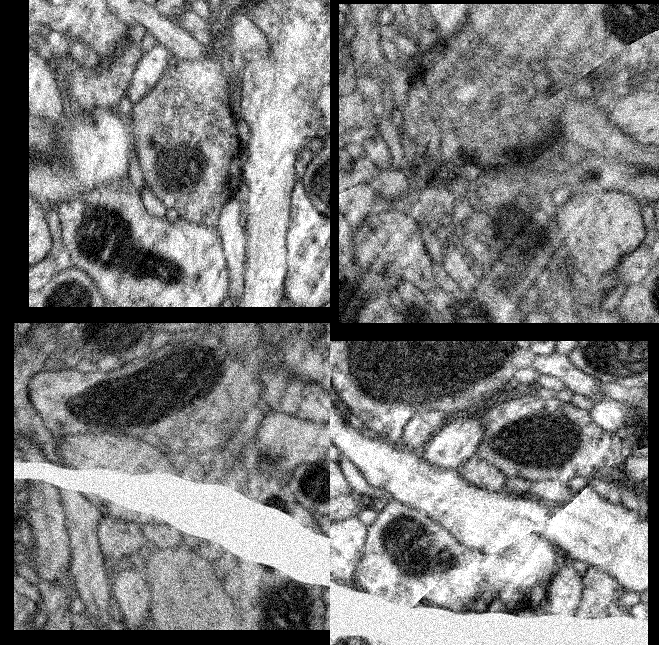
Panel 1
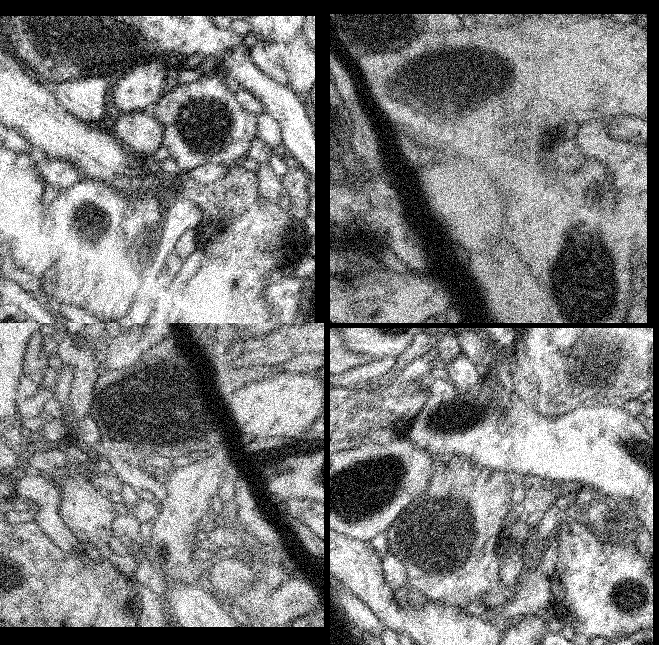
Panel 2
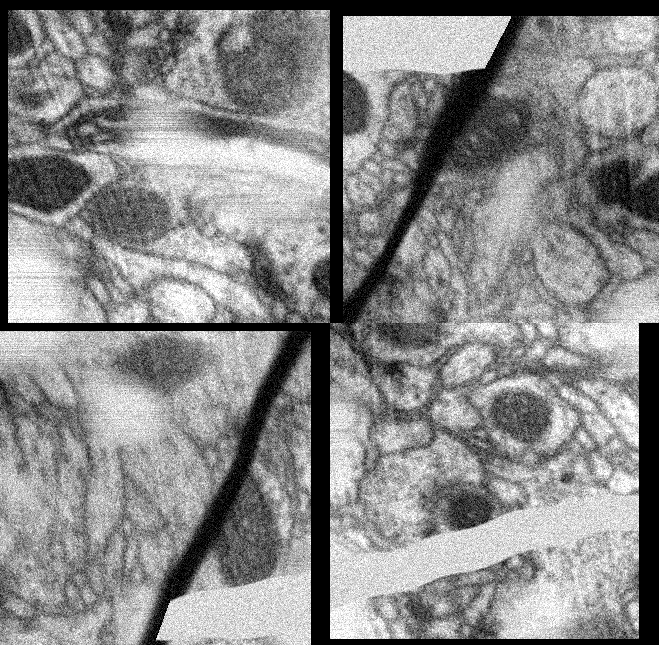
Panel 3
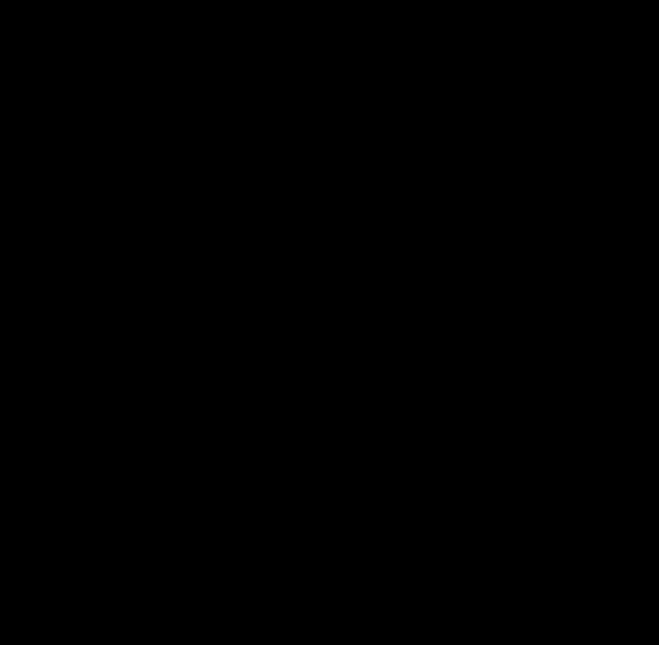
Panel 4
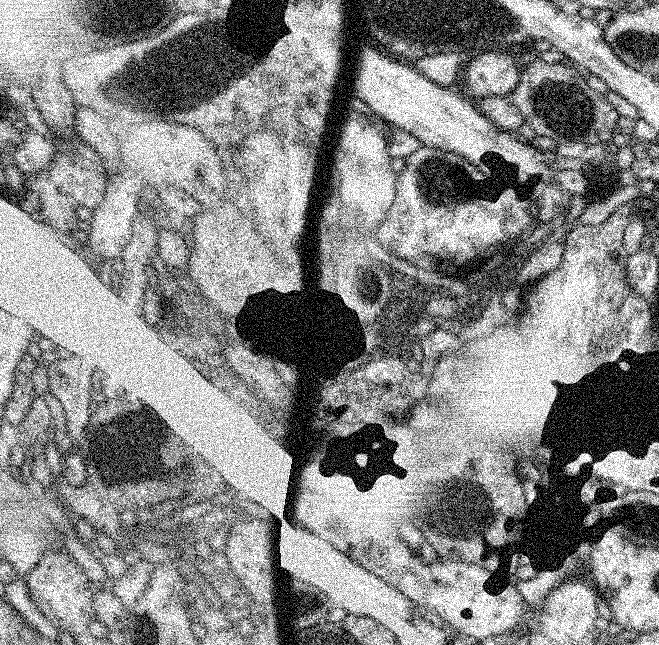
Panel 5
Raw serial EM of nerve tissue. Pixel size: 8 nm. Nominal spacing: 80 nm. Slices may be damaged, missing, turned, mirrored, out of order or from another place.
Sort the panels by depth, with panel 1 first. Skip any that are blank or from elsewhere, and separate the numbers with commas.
1, 5, 2, 3

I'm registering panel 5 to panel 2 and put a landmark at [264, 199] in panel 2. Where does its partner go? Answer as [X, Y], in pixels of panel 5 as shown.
[634, 171]

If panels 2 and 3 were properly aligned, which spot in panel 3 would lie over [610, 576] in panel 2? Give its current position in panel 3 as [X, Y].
[312, 253]

